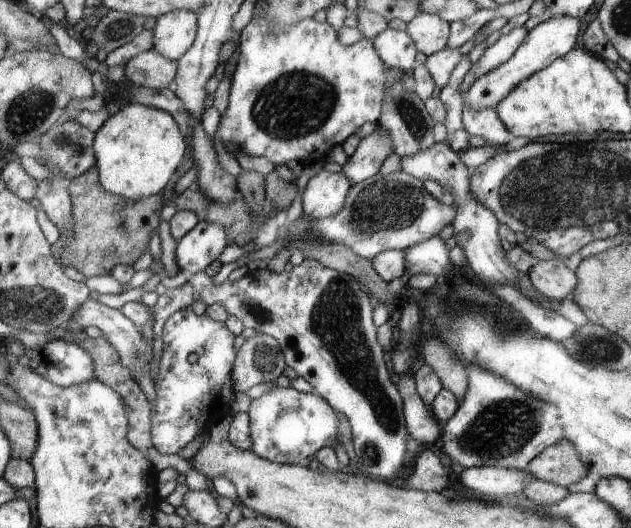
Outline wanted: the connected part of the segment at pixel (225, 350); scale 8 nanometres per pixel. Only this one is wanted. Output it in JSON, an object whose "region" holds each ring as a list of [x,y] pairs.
{"region":[[[184,309],[170,315],[163,327],[163,352],[160,363],[160,373],[155,385],[157,390],[156,406],[151,409],[152,413],[152,442],[156,450],[163,455],[173,455],[182,450],[188,442],[196,438],[200,428],[210,429],[218,420],[231,414],[230,400],[234,396],[230,372],[233,372],[236,350],[232,346],[235,334],[220,322],[215,322],[203,315],[196,315],[192,310]]]}

